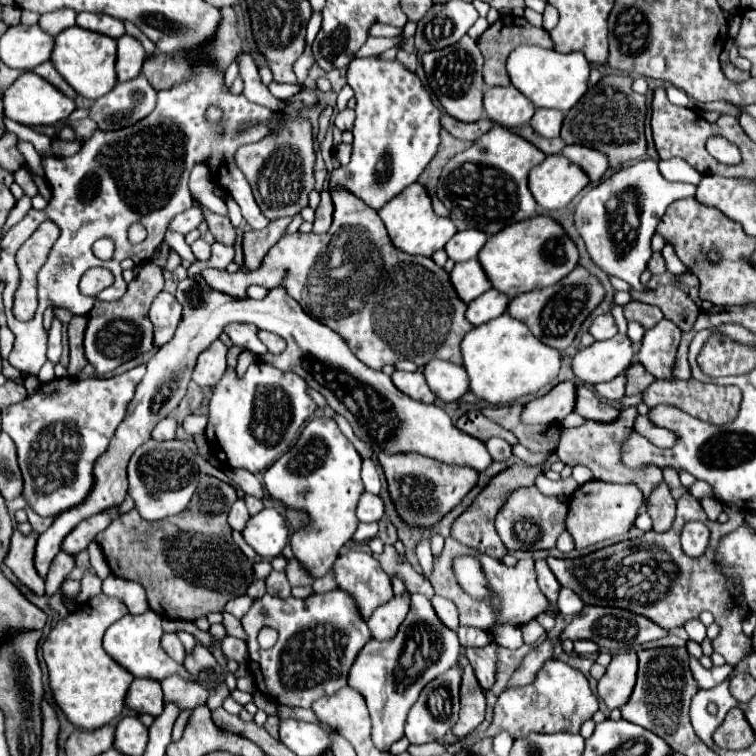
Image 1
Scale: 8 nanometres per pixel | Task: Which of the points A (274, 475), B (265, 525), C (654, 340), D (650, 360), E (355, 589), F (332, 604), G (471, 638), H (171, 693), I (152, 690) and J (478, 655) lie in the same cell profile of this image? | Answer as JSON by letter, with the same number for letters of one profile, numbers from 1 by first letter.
{"A":1,"B":2,"C":3,"D":3,"E":4,"F":5,"G":6,"H":7,"I":8,"J":9}

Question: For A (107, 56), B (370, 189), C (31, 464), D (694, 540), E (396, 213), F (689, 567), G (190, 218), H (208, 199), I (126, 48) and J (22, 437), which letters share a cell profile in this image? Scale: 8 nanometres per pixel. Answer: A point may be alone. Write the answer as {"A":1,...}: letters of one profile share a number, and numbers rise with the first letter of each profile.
{"A":1,"B":2,"C":3,"D":4,"E":5,"F":6,"G":7,"H":8,"I":9,"J":3}

